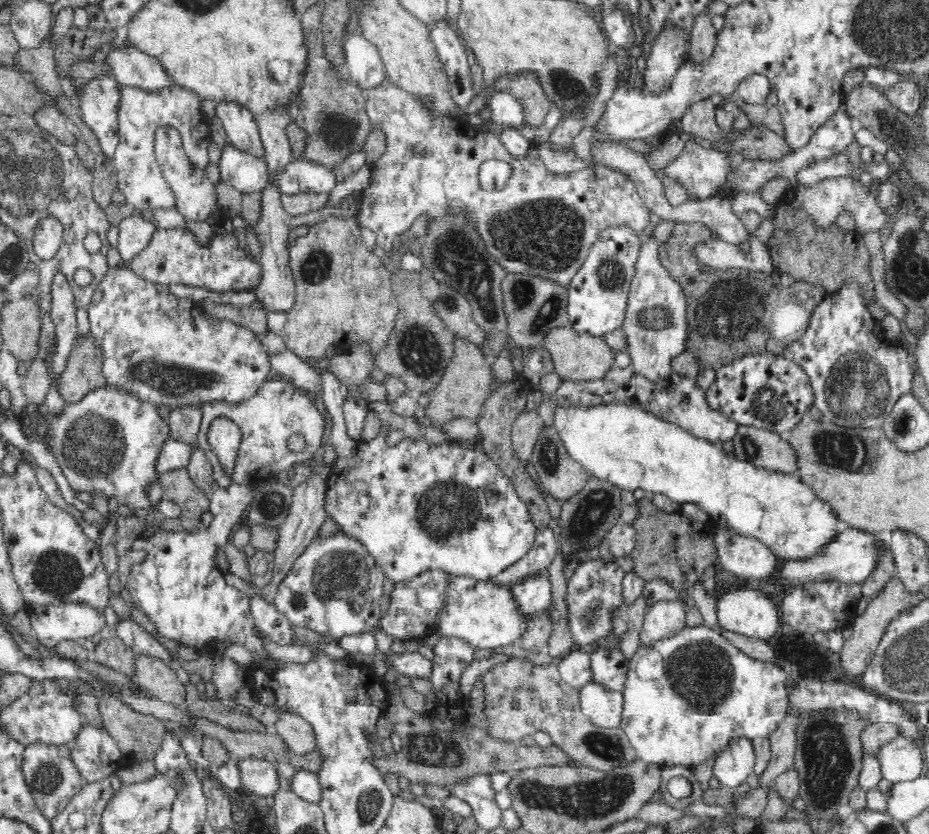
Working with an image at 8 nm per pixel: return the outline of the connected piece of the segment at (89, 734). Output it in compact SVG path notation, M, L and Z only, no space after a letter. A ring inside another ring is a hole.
M83 724L70 744L71 757L83 781L96 783L115 774L121 752L117 742L104 729Z

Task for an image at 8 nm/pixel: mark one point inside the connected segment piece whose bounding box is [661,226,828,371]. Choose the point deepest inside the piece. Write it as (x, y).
(731, 313)

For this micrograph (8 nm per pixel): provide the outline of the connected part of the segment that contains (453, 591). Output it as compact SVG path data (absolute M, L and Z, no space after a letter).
M451 575L450 576L450 584L448 584L448 588L446 588L446 608L444 608L444 610L442 610L442 614L440 614L440 629L442 629L443 635L456 636L462 640L466 640L467 642L469 642L470 645L474 645L474 648L476 648L476 649L495 649L495 648L500 648L501 646L508 646L508 644L514 644L514 642L520 641L520 638L522 639L522 636L524 636L524 634L526 634L526 632L528 632L528 628L530 628L530 624L532 624L532 620L538 620L538 615L541 615L542 613L545 613L547 616L549 616L549 620L551 620L552 627L558 626L558 623L556 623L556 621L559 619L559 612L557 612L557 608L553 608L552 604L550 604L550 606L548 606L546 608L546 610L542 610L542 612L540 612L540 614L530 615L528 617L528 615L526 615L526 613L524 613L524 611L522 611L522 609L520 609L520 605L518 605L518 601L516 601L516 599L514 599L514 593L512 593L512 589L510 589L510 586L500 585L500 584L494 583L492 580L490 580L490 581L476 580L475 578L472 578L472 577Z

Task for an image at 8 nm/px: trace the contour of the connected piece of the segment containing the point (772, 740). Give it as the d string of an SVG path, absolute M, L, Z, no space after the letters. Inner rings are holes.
M789 710L779 728L768 736L771 757L764 772L759 774L759 787L772 787L776 778L793 766L797 747L795 734L800 723L800 719L796 719L796 715Z

